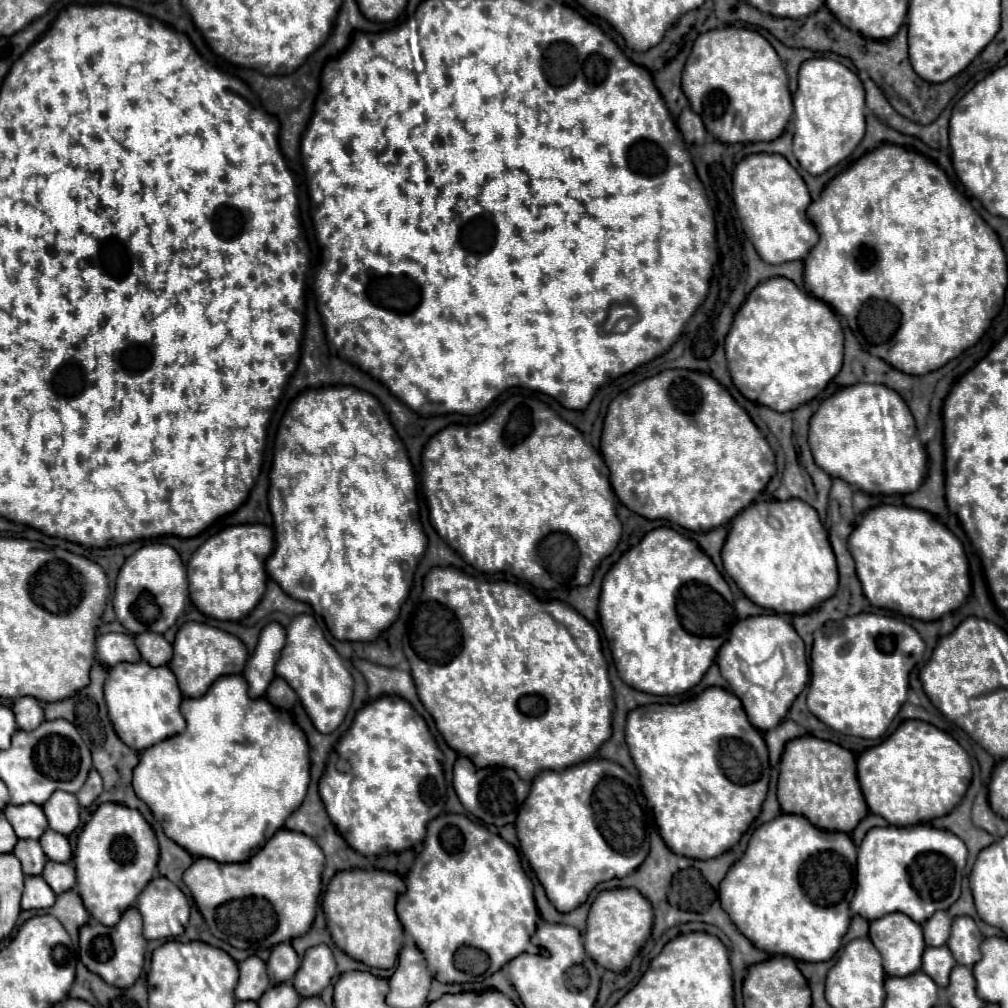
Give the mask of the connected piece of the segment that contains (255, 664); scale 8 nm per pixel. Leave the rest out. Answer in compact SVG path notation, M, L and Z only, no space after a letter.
M268 624L258 640L254 654L244 668L244 678L248 682L248 694L252 698L264 698L270 682L274 680L274 666L286 642L286 632L280 624Z

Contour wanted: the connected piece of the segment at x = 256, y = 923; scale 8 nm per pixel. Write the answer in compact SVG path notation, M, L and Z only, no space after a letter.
M278 830L266 846L254 854L248 862L240 864L220 864L212 862L210 858L198 858L186 872L184 884L190 888L194 902L208 924L208 930L226 940L230 946L240 950L260 950L260 948L274 948L276 944L290 942L292 938L304 936L314 918L316 918L316 904L322 890L322 870L324 870L324 854L320 846L302 832L292 830Z

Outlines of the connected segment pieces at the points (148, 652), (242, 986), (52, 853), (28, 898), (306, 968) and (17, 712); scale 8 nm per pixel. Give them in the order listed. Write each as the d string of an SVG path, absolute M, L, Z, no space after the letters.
M140 634L136 636L136 648L150 666L166 666L172 660L172 644L162 634Z
M250 956L240 962L240 980L236 986L236 1000L258 1000L270 988L266 974L266 962L258 956Z
M46 830L40 838L44 854L54 862L68 862L72 858L72 848L68 844L68 838L64 834L58 834L54 830Z
M26 878L24 894L22 894L22 908L24 910L42 910L50 908L52 902L56 902L56 894L52 888L44 882L44 878Z
M320 944L306 952L292 984L302 998L310 998L318 996L330 984L334 974L336 974L334 956L326 944Z
M22 696L18 700L14 700L12 712L16 716L16 724L20 730L34 730L36 726L40 726L40 722L44 720L44 710L42 704L32 698L32 696Z

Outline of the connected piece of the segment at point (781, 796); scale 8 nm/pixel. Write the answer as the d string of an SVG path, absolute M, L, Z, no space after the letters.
M802 736L788 742L780 760L778 802L784 814L798 814L808 818L820 830L836 830L844 834L850 834L868 814L856 778L854 754L834 742L814 736Z

